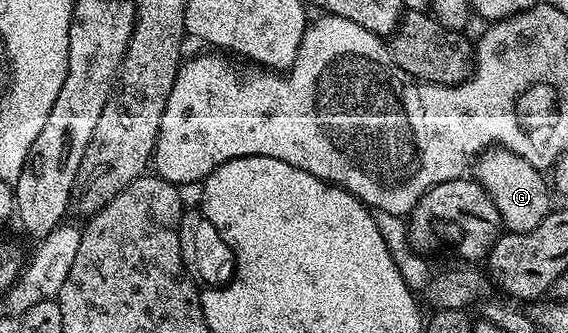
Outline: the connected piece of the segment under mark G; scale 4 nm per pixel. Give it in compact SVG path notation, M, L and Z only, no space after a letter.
M495 147L478 154L472 169L473 176L492 195L492 203L496 203L496 211L500 211L503 226L512 233L527 233L540 223L552 211L550 205L551 186L544 178L543 170L532 167L528 159L516 155L511 149Z

